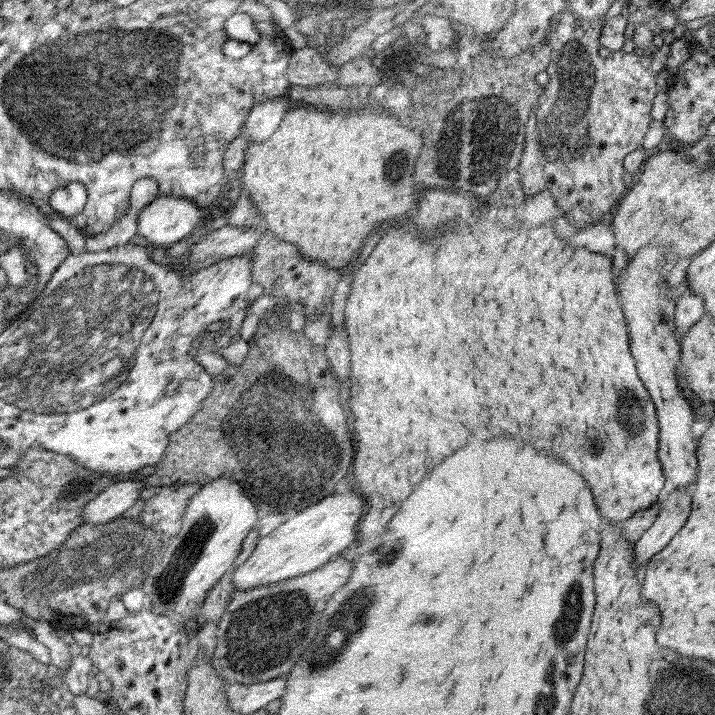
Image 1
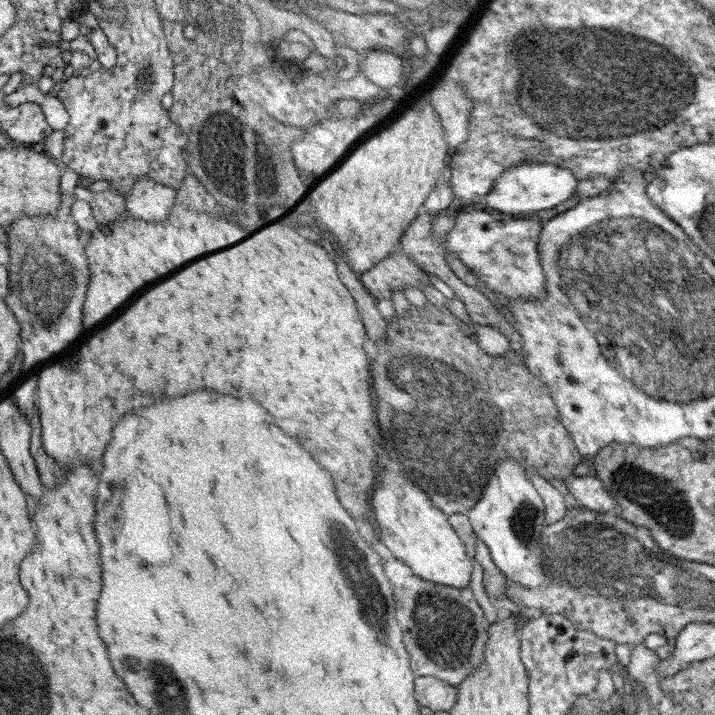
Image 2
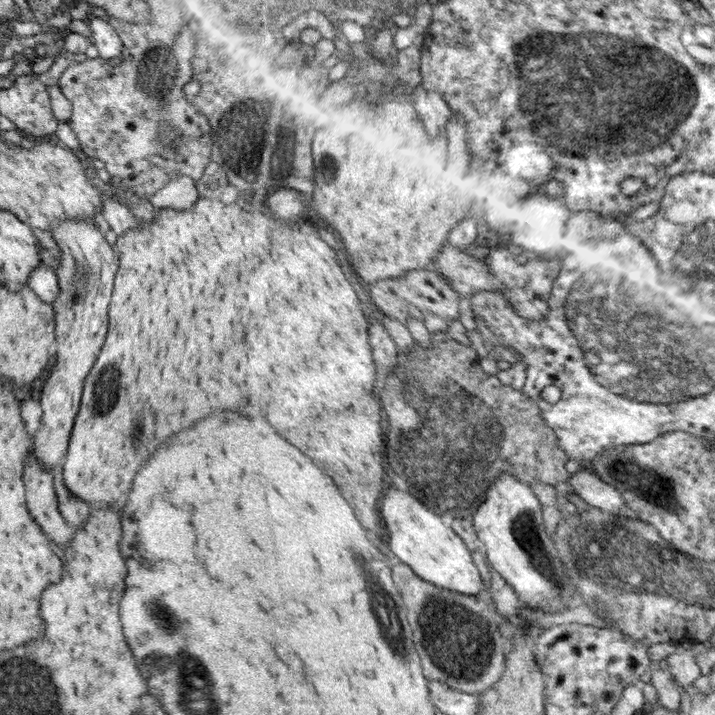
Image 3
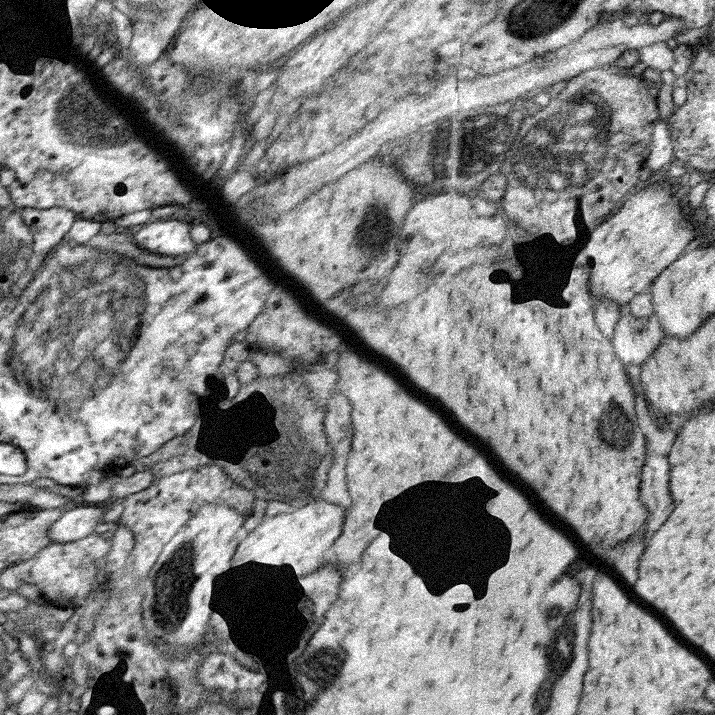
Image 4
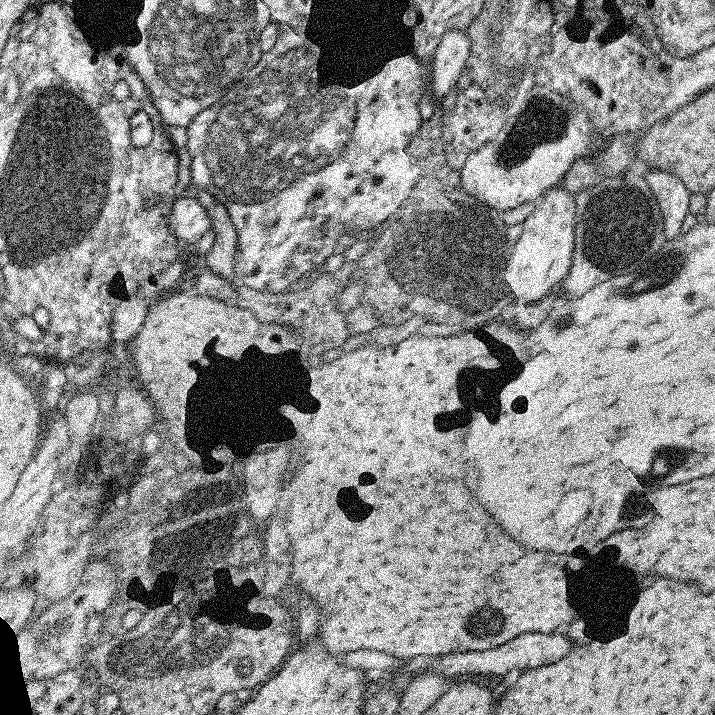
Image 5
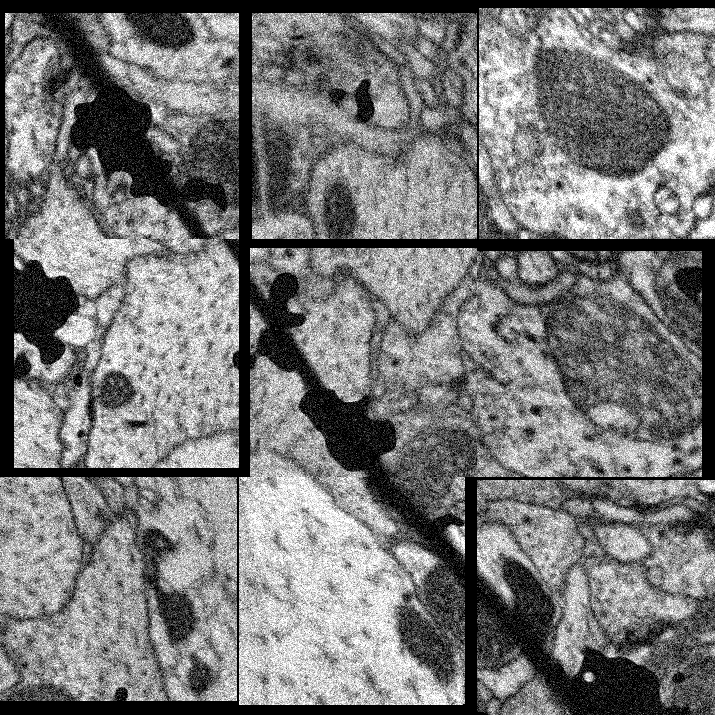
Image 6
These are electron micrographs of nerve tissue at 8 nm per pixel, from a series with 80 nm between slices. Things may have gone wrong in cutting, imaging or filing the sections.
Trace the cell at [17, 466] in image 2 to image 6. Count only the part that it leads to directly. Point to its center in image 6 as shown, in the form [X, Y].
[91, 513]

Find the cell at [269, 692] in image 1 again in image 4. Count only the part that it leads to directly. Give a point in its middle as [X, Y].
[217, 672]

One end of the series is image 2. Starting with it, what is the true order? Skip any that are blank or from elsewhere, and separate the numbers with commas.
2, 3, 1, 5, 6, 4

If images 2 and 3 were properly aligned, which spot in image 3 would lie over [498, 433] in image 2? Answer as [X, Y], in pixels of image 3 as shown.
[490, 437]

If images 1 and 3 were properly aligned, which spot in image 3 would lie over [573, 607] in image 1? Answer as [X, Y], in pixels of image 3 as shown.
[156, 610]

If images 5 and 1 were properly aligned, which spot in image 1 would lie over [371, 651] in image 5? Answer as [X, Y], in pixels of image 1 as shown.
[613, 299]

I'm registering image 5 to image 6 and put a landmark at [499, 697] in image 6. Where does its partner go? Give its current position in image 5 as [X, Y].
[688, 192]

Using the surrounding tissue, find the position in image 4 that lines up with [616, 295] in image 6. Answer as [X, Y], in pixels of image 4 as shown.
[77, 249]

